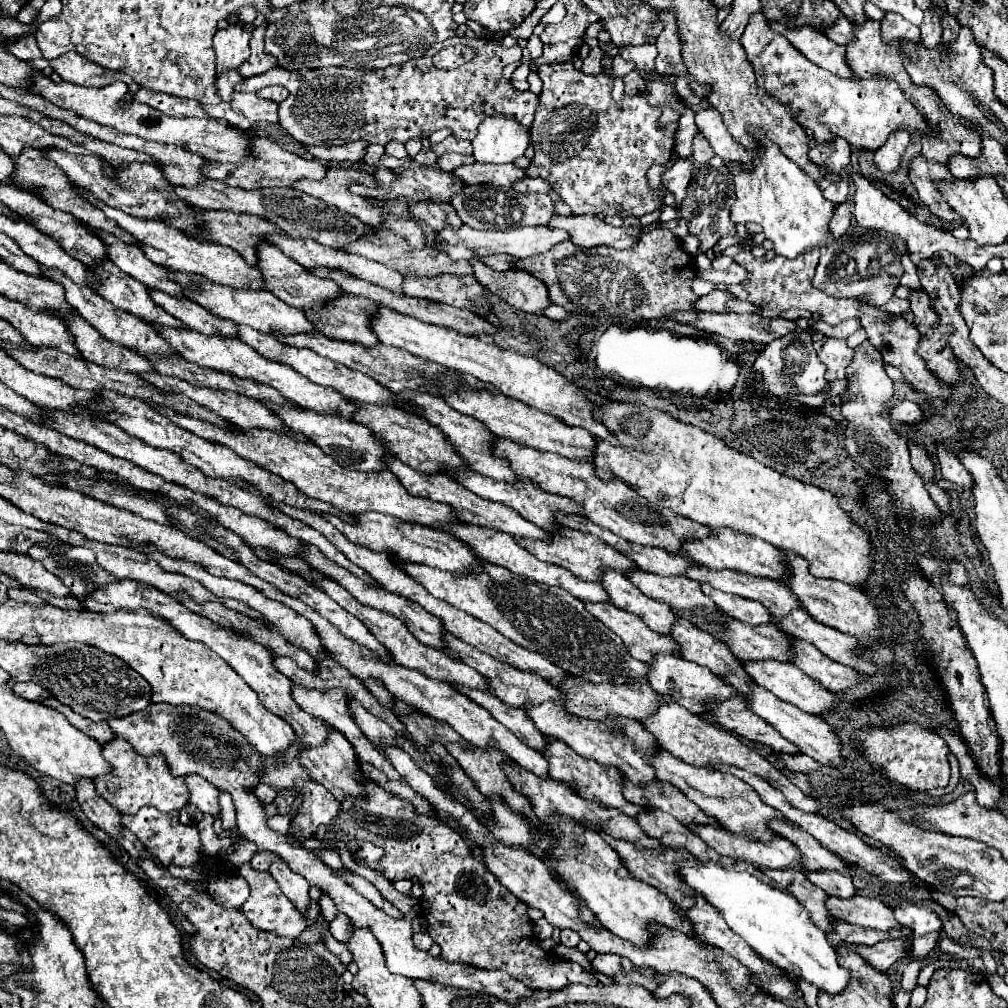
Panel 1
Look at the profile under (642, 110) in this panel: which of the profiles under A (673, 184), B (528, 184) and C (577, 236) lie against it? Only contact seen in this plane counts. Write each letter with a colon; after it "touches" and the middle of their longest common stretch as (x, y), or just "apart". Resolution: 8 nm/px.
A: touches (663, 186)
B: touches (542, 179)
C: touches (585, 214)

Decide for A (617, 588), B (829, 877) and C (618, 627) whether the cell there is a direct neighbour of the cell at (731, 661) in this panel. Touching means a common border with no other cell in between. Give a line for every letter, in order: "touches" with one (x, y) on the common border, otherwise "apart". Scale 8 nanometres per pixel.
A: touches (670, 627)
B: apart
C: touches (676, 642)

